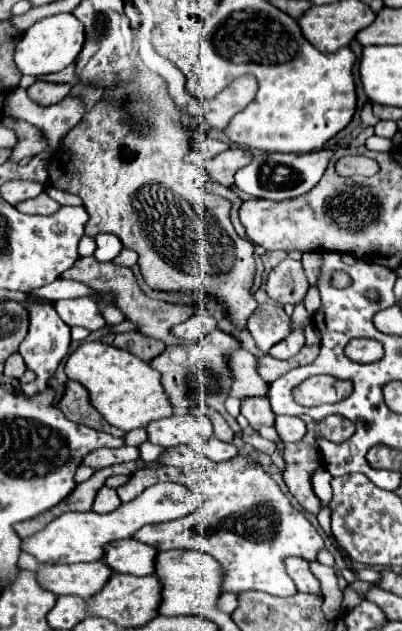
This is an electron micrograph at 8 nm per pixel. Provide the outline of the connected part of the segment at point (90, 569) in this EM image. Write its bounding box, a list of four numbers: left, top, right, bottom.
[18,552,112,598]

